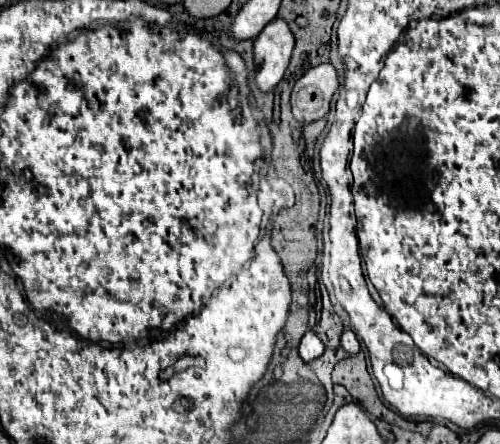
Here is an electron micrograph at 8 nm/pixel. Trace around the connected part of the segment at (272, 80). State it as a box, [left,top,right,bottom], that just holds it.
[255,18,295,92]

